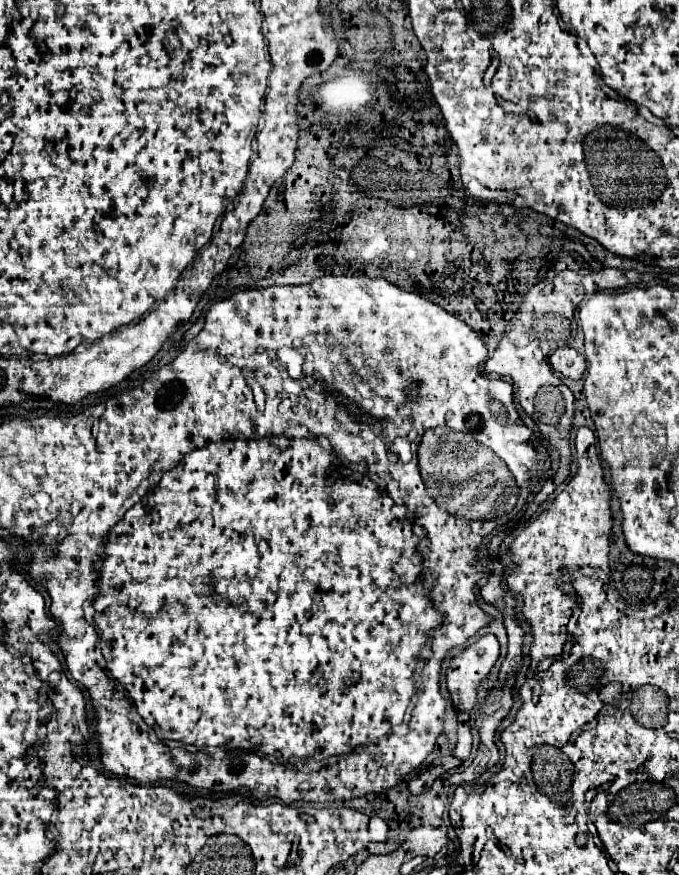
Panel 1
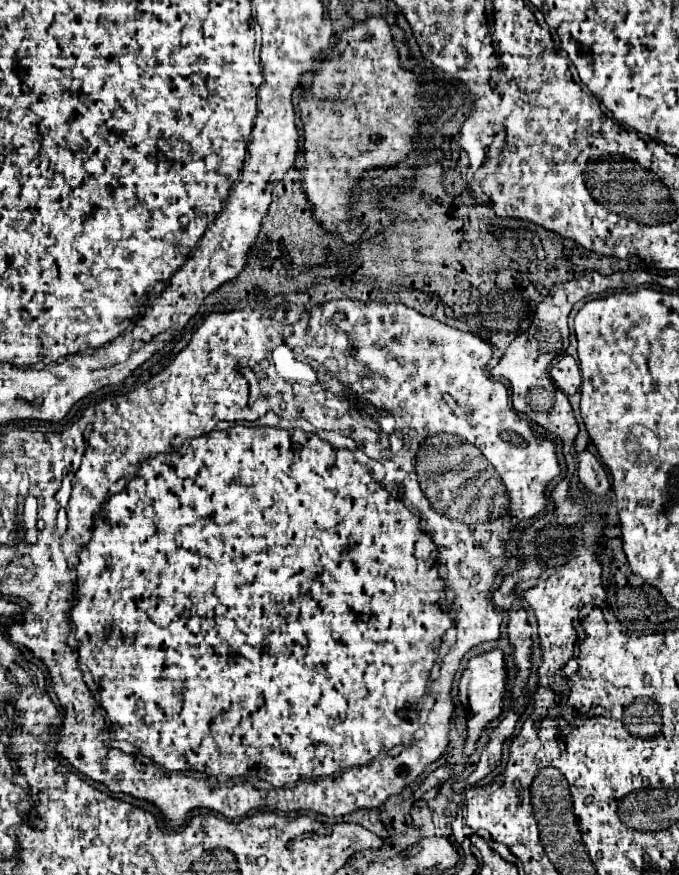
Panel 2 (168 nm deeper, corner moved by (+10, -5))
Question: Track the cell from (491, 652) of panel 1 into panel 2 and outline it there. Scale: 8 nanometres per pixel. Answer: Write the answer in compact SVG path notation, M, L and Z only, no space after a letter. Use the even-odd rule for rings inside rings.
M494 648L488 652L482 652L478 656L472 656L458 680L458 698L462 696L462 700L466 700L466 704L472 710L472 720L468 726L468 738L464 742L464 754L470 756L476 748L476 740L482 732L482 728L494 720L500 714L500 706L502 706L502 692L504 692L504 682L506 682L506 668L504 668L504 654L502 650Z

